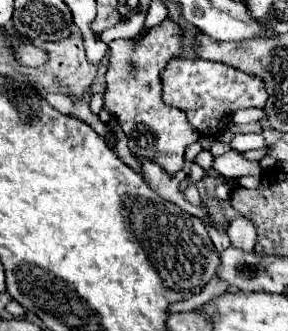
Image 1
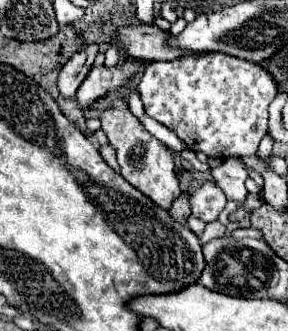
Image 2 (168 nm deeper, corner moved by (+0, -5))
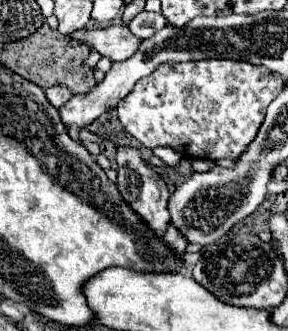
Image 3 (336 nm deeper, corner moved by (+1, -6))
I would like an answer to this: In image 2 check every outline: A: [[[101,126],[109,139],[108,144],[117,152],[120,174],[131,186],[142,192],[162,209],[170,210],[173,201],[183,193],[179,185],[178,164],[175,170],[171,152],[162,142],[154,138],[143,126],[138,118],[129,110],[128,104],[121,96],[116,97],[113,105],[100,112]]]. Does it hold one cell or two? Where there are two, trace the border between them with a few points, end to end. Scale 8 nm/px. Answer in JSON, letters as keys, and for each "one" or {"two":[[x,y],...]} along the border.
{"A":"one"}

